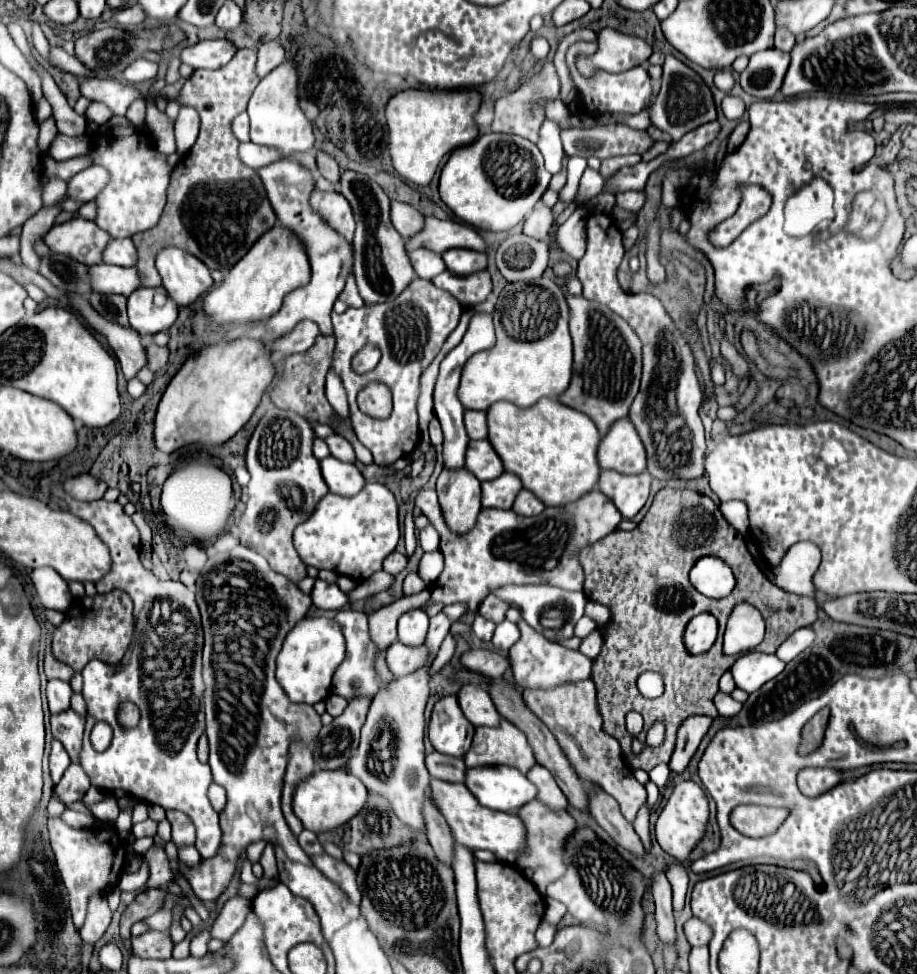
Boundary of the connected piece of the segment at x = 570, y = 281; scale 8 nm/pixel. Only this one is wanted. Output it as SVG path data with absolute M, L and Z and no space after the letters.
M570 274L566 278L566 284L564 284L564 290L572 296L582 296L582 282L576 278L576 274Z

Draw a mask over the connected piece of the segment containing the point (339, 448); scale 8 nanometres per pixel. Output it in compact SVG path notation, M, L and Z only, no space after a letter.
M330 434L328 438L324 438L324 442L328 444L330 448L330 454L338 460L344 460L344 462L354 462L356 456L354 456L354 450L350 446L350 442L338 434Z

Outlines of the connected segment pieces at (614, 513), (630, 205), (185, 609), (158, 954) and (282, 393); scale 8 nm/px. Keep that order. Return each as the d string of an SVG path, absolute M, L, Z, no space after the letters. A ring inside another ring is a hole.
M420 490L416 496L416 506L422 510L422 514L434 524L434 528L440 532L440 552L444 554L444 572L440 574L438 582L432 584L432 598L430 602L442 602L442 604L454 604L454 602L466 602L470 606L470 612L478 610L478 604L486 598L486 594L494 588L506 586L506 584L550 584L558 586L570 592L582 592L584 574L576 560L578 552L594 544L596 540L604 538L612 530L618 528L622 516L618 508L600 492L592 490L586 496L582 496L578 502L558 506L558 508L546 508L540 516L518 516L514 510L498 510L498 508L482 508L478 514L478 520L472 530L458 534L452 532L444 520L436 490Z
M628 190L616 194L616 204L626 208L626 210L640 210L646 202L646 192L644 190Z
M56 484L52 492L54 492L54 496L64 498L70 506L70 512L74 516L82 518L84 522L88 522L96 530L98 538L110 550L110 556L112 556L110 572L102 580L96 582L96 590L110 592L112 588L122 588L122 590L130 592L130 596L134 600L134 618L136 618L136 630L134 630L130 648L119 664L110 666L110 664L94 658L82 670L82 678L84 678L82 696L86 700L86 730L84 730L80 764L86 770L86 774L90 776L92 786L96 786L96 788L102 788L102 790L122 788L132 798L138 798L138 800L144 800L150 804L158 804L164 810L180 810L186 816L190 816L190 820L196 826L196 850L200 852L200 856L204 860L214 858L214 854L218 854L218 848L222 844L222 830L218 824L218 812L212 808L212 804L206 796L208 786L212 784L212 772L210 772L210 766L202 764L196 758L196 742L198 742L200 734L204 732L204 714L202 714L202 692L204 692L202 644L204 644L204 636L202 636L200 612L198 612L198 606L194 600L194 592L188 590L182 582L160 580L142 566L140 554L138 554L138 546L140 546L138 530L132 524L132 518L124 514L124 510L118 502L104 502L104 500L76 502L64 494L60 484ZM162 600L170 600L170 604L172 604L172 612L168 618L164 618L164 614L160 612ZM142 646L146 646L146 686L142 686ZM126 700L132 700L140 710L140 722L138 722L138 726L134 726L130 730L118 724L118 708ZM100 720L108 722L114 730L112 744L106 752L96 752L90 744L90 730Z
M150 930L138 938L132 938L132 948L140 958L172 958L174 942L168 932Z
M318 336L316 344L304 352L304 354L294 354L284 360L284 370L278 380L278 384L270 390L270 400L278 408L286 408L290 412L300 414L302 418L310 422L322 422L330 424L330 416L334 416L330 404L326 404L326 398L322 396L324 404L320 404L320 390L324 392L324 382L326 382L326 364L332 360L332 350L334 350L334 336Z

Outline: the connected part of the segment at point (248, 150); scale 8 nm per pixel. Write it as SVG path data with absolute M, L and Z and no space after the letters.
M242 142L238 148L238 156L240 156L242 164L246 164L250 168L260 168L260 166L266 166L266 164L280 160L278 150L268 148L268 146L258 146L252 142Z

